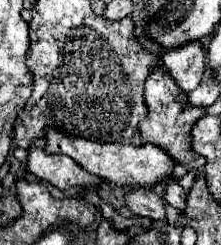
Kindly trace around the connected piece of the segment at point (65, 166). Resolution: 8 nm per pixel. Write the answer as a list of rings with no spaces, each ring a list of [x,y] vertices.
[[[37,147],[29,149],[27,169],[35,177],[51,183],[57,189],[69,189],[69,187],[95,187],[97,189],[101,185],[101,177],[87,173],[71,157],[47,155],[43,153],[43,149],[37,149]]]

